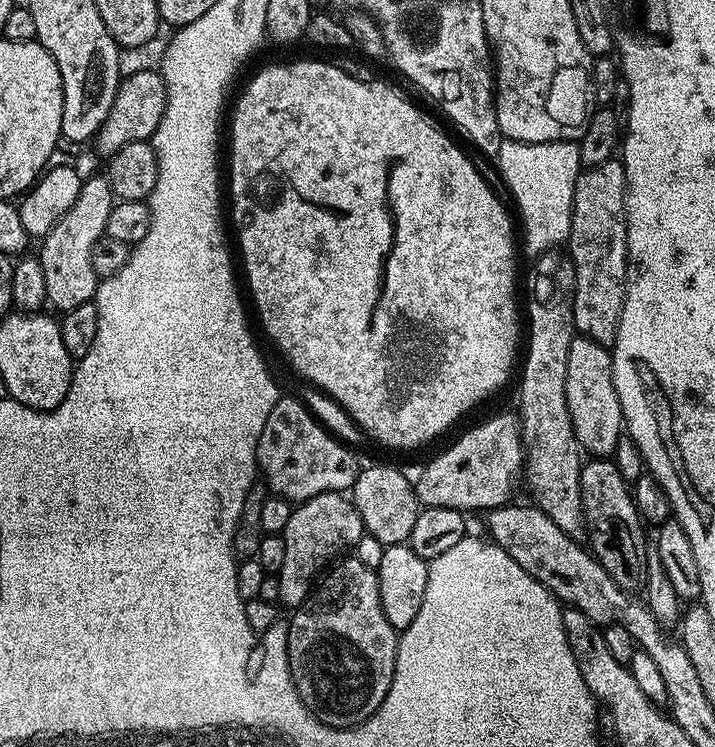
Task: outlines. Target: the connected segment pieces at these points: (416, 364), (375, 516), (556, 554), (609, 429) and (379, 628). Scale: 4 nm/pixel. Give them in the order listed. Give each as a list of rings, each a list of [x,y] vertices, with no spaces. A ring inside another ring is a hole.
[[[292,60],[292,61],[290,61],[290,62],[289,62],[289,64],[268,64],[268,65],[266,65],[266,66],[265,66],[265,68],[264,68],[264,69],[262,69],[262,70],[261,70],[261,72],[260,72],[260,73],[258,73],[258,74],[257,74],[257,76],[256,76],[256,77],[254,77],[254,78],[253,78],[253,80],[252,80],[252,81],[250,81],[250,82],[249,82],[249,84],[248,84],[248,85],[246,85],[246,86],[245,86],[245,88],[244,88],[244,93],[242,93],[242,94],[241,94],[241,96],[240,96],[240,97],[238,97],[238,98],[237,98],[237,100],[236,100],[236,109],[234,109],[234,110],[233,110],[233,112],[232,112],[232,216],[233,216],[233,218],[234,218],[234,219],[236,219],[236,228],[237,228],[237,230],[238,230],[238,231],[240,231],[240,256],[241,256],[241,258],[242,258],[242,259],[244,259],[244,272],[243,272],[243,268],[242,268],[242,276],[243,276],[243,279],[244,279],[244,276],[245,276],[245,278],[246,278],[246,279],[248,279],[248,288],[249,288],[249,290],[250,290],[250,291],[252,291],[252,300],[253,300],[253,302],[254,302],[254,303],[256,303],[256,312],[257,312],[257,314],[258,314],[258,315],[260,315],[260,324],[261,324],[261,326],[262,326],[262,327],[264,327],[264,332],[265,332],[265,334],[266,334],[266,335],[268,335],[268,336],[269,336],[269,338],[270,338],[270,339],[272,339],[272,340],[273,340],[273,342],[274,342],[274,343],[276,343],[276,348],[277,348],[277,350],[278,350],[278,351],[280,351],[280,352],[281,352],[281,354],[282,354],[282,355],[284,355],[284,356],[285,356],[285,358],[286,358],[286,359],[288,359],[288,360],[289,360],[289,362],[290,362],[290,363],[292,363],[292,368],[293,368],[293,370],[294,370],[294,371],[296,371],[296,372],[297,372],[297,374],[298,374],[298,375],[300,375],[300,376],[305,376],[305,378],[306,378],[306,379],[308,379],[308,380],[309,380],[309,382],[310,382],[310,383],[312,383],[312,384],[313,384],[313,386],[314,386],[314,387],[316,387],[316,388],[321,388],[321,390],[322,390],[322,391],[324,391],[324,392],[325,392],[325,394],[326,394],[326,395],[328,395],[328,396],[333,396],[333,398],[334,398],[334,399],[336,399],[336,400],[337,400],[337,402],[338,402],[338,403],[340,403],[340,408],[341,408],[341,410],[342,410],[342,411],[344,411],[344,412],[345,412],[345,414],[346,414],[346,415],[348,415],[348,416],[349,416],[349,418],[350,418],[350,419],[352,419],[352,420],[353,420],[353,422],[354,422],[354,423],[356,423],[356,424],[357,424],[357,426],[358,426],[358,427],[360,427],[360,428],[361,428],[361,430],[362,430],[362,431],[364,431],[364,432],[365,432],[365,434],[366,434],[366,435],[368,435],[368,436],[373,436],[373,438],[374,438],[374,439],[376,439],[376,440],[377,440],[377,442],[378,442],[378,443],[380,443],[380,444],[385,444],[385,446],[386,446],[386,447],[388,447],[388,448],[416,448],[416,447],[418,447],[418,446],[419,446],[419,444],[428,444],[428,443],[430,443],[430,442],[431,442],[431,440],[432,440],[432,439],[434,439],[434,438],[435,438],[435,436],[440,436],[440,435],[442,435],[442,434],[443,434],[443,432],[444,432],[444,431],[446,431],[446,430],[447,430],[447,428],[448,428],[448,427],[450,427],[450,426],[451,426],[451,424],[452,424],[452,423],[454,423],[454,422],[455,422],[455,420],[460,420],[460,419],[462,419],[462,418],[463,418],[463,416],[464,416],[464,415],[466,415],[466,414],[467,414],[467,412],[468,412],[468,411],[470,411],[470,410],[471,410],[471,408],[472,408],[472,407],[474,407],[474,406],[475,406],[475,404],[480,404],[480,403],[482,403],[482,402],[483,402],[483,400],[484,400],[484,399],[486,399],[486,398],[487,398],[487,396],[492,396],[492,395],[494,395],[494,394],[495,394],[495,392],[496,392],[496,391],[498,391],[498,390],[499,390],[499,388],[500,388],[500,387],[502,387],[502,386],[503,386],[503,384],[504,384],[504,383],[506,383],[506,382],[507,382],[507,380],[508,380],[508,375],[510,375],[510,374],[511,374],[511,372],[512,372],[512,363],[514,363],[514,362],[515,362],[515,360],[516,360],[516,363],[517,363],[517,360],[518,360],[518,352],[517,352],[517,356],[516,356],[516,339],[518,339],[518,338],[519,338],[519,336],[520,336],[520,339],[521,339],[521,336],[522,336],[522,328],[521,328],[521,325],[520,325],[520,328],[519,328],[519,326],[518,326],[518,325],[516,325],[516,248],[517,248],[517,252],[518,252],[518,244],[517,244],[517,241],[516,241],[516,244],[515,244],[515,242],[514,242],[514,241],[512,241],[512,224],[513,224],[513,228],[514,228],[514,220],[513,220],[513,217],[512,217],[512,220],[511,220],[511,218],[510,218],[510,217],[508,217],[508,212],[507,212],[507,210],[506,210],[506,209],[504,209],[504,204],[503,204],[503,202],[502,202],[502,201],[500,201],[500,200],[499,200],[499,198],[498,198],[498,197],[496,197],[496,196],[495,196],[495,194],[494,194],[494,193],[492,193],[492,188],[491,188],[491,186],[490,186],[490,185],[488,185],[488,184],[487,184],[487,182],[486,182],[486,181],[484,181],[484,176],[483,176],[483,174],[482,174],[482,173],[480,173],[480,172],[479,172],[479,170],[478,170],[478,169],[476,169],[476,168],[475,168],[475,166],[474,166],[474,165],[472,165],[472,160],[471,160],[471,158],[470,158],[470,157],[468,157],[468,156],[467,156],[467,154],[466,154],[466,153],[464,153],[464,152],[463,152],[463,150],[462,150],[462,149],[460,149],[460,148],[459,148],[459,146],[458,146],[458,145],[456,145],[456,144],[455,144],[455,142],[454,142],[454,141],[452,141],[452,140],[451,140],[451,138],[450,138],[450,137],[448,137],[448,136],[447,136],[447,134],[446,134],[446,133],[444,133],[444,132],[439,132],[439,130],[438,130],[438,129],[436,129],[436,128],[435,128],[435,126],[434,126],[434,125],[432,125],[432,124],[431,124],[431,122],[430,122],[430,121],[428,121],[428,120],[427,120],[427,118],[426,118],[426,117],[424,117],[424,116],[423,116],[423,114],[422,114],[422,113],[420,113],[420,112],[419,112],[419,110],[418,110],[418,109],[416,109],[416,108],[415,108],[415,106],[414,106],[414,105],[412,105],[412,104],[411,104],[411,102],[410,102],[410,101],[408,101],[408,100],[407,100],[407,98],[406,98],[406,97],[404,97],[404,96],[403,96],[403,94],[402,94],[402,93],[400,93],[400,92],[399,92],[399,90],[398,90],[398,89],[396,89],[396,88],[391,88],[391,86],[390,86],[390,85],[388,85],[388,84],[383,84],[383,82],[382,82],[382,81],[380,81],[380,80],[379,80],[379,78],[373,78],[373,79],[370,79],[370,80],[359,80],[359,79],[358,79],[358,78],[350,78],[350,74],[346,74],[346,73],[345,73],[345,72],[343,72],[343,71],[342,71],[342,69],[340,69],[340,68],[339,68],[339,67],[338,67],[338,66],[337,66],[337,65],[336,65],[336,64],[335,64],[335,63],[334,63],[334,62],[329,62],[329,61],[328,61],[328,64],[327,64],[327,62],[326,62],[326,61],[324,61],[324,60]]]
[[[372,464],[361,467],[360,477],[350,489],[350,499],[364,523],[364,531],[378,538],[384,545],[403,544],[410,530],[414,530],[414,518],[421,510],[420,499],[416,497],[413,481],[407,480],[396,468],[388,464]]]
[[[507,504],[487,511],[489,539],[506,550],[518,566],[522,566],[536,581],[551,590],[565,605],[578,608],[598,625],[617,623],[630,605],[631,599],[606,574],[605,568],[573,537],[559,530],[553,520],[539,507]]]
[[[576,334],[570,342],[566,357],[566,406],[581,449],[585,453],[592,452],[588,454],[596,458],[611,457],[625,427],[624,415],[614,390],[612,353],[589,336]]]
[[[354,558],[343,560],[333,563],[323,573],[324,581],[322,576],[309,591],[308,599],[291,613],[292,620],[287,621],[288,665],[294,686],[304,705],[322,723],[331,724],[333,728],[351,728],[353,724],[360,724],[382,706],[392,685],[400,645],[398,629],[391,625],[387,610],[383,608],[376,569],[362,566],[362,562]]]

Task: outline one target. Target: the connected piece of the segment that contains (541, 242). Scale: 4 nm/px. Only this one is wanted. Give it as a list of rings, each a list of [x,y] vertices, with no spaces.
[[[501,139],[494,164],[500,167],[500,176],[520,211],[518,224],[524,227],[523,251],[525,248],[529,257],[535,258],[542,252],[559,249],[567,241],[572,225],[574,186],[582,171],[579,143],[559,140],[527,144]]]

